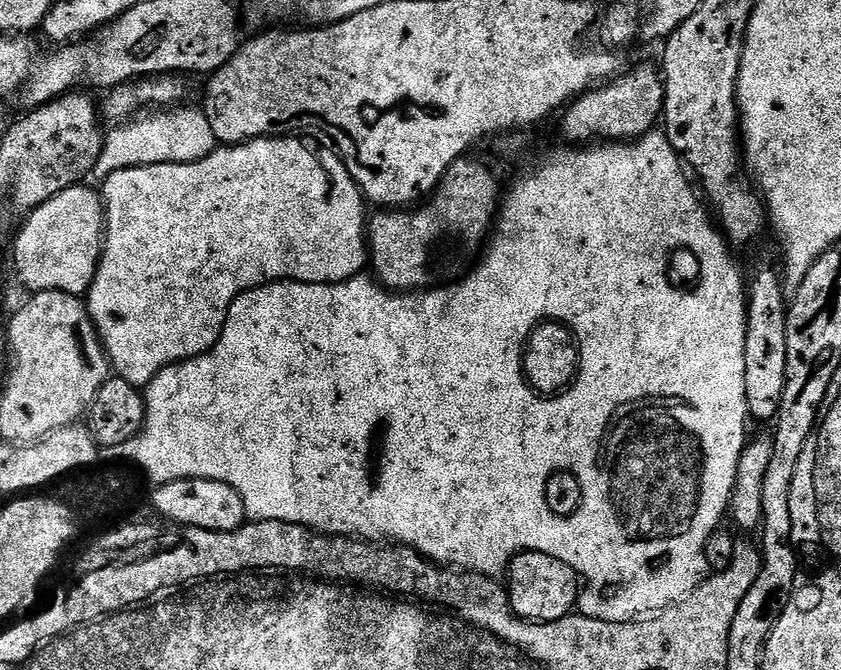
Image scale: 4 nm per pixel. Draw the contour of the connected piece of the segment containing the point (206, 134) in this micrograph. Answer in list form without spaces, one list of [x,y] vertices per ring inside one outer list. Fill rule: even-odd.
[[[172,106],[167,110],[156,110],[151,114],[140,114],[122,124],[113,127],[105,135],[104,148],[91,175],[103,182],[110,174],[127,168],[141,168],[147,164],[185,164],[198,162],[216,151],[218,142],[214,138],[214,130],[210,130],[210,122],[199,107],[184,108]]]

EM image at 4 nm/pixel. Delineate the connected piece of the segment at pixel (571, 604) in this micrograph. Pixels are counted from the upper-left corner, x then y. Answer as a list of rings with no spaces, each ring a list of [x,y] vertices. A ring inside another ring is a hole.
[[[521,552],[509,564],[506,591],[516,616],[533,623],[558,621],[569,615],[579,601],[580,579],[566,562],[545,552]]]

